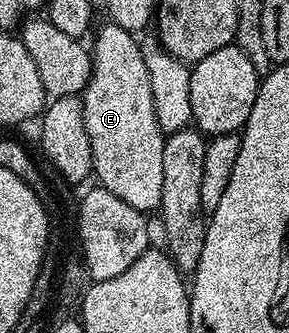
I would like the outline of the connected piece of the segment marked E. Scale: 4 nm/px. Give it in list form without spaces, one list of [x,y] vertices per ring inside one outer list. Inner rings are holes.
[[[105,22],[101,29],[96,29],[92,37],[91,55],[93,72],[89,76],[89,85],[83,93],[85,105],[85,129],[91,142],[91,158],[93,159],[92,175],[97,176],[96,183],[106,188],[115,198],[123,198],[127,206],[135,206],[135,210],[146,214],[156,213],[161,207],[163,198],[163,146],[166,133],[159,126],[159,118],[155,114],[155,98],[151,94],[151,74],[147,74],[147,62],[143,62],[143,54],[138,37],[134,33],[123,30],[119,25]]]

